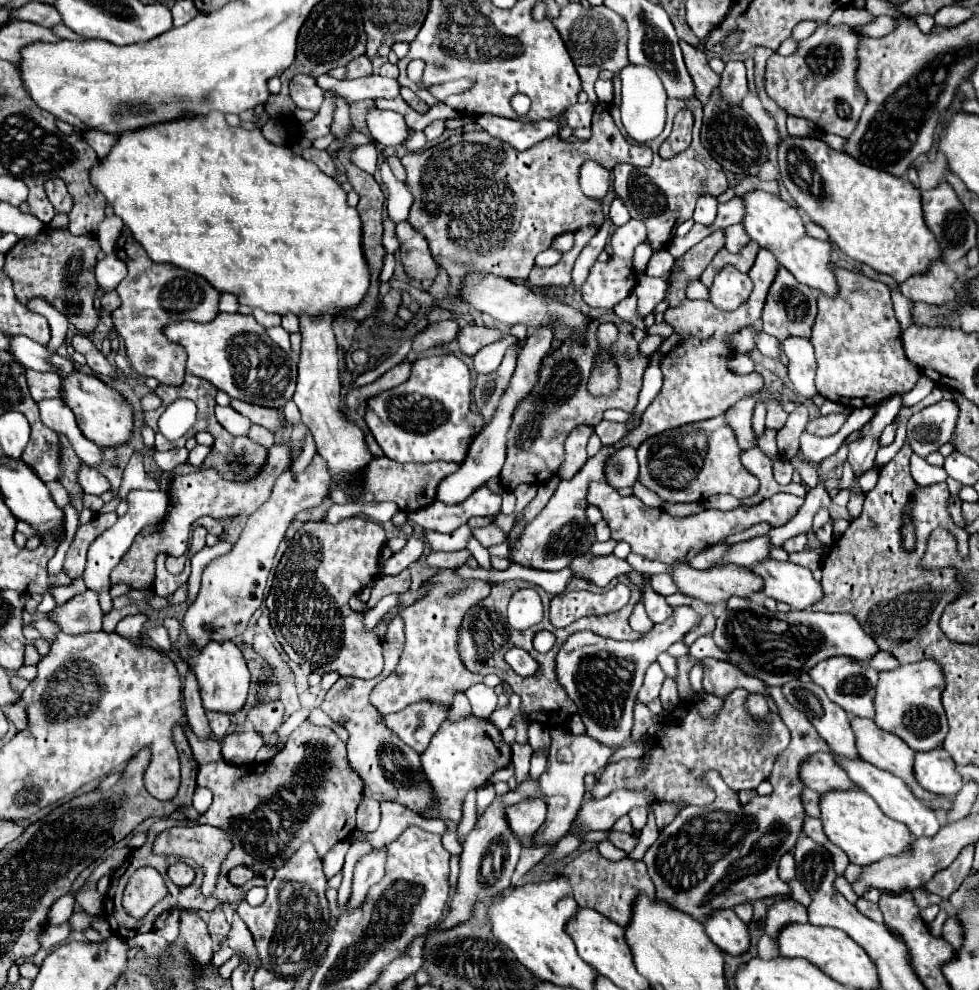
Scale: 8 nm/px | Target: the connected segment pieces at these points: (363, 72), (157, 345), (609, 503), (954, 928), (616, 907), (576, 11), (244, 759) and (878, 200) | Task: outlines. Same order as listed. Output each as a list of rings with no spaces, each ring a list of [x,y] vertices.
[[[359,56],[355,60],[351,60],[347,64],[347,74],[345,74],[345,80],[349,78],[361,78],[361,76],[367,76],[371,74],[371,62],[367,60],[367,56]]]
[[[123,228],[125,234],[119,236],[115,254],[127,264],[129,274],[117,286],[117,292],[123,304],[111,312],[113,326],[125,342],[125,350],[133,370],[141,376],[153,376],[161,384],[179,386],[185,376],[185,350],[169,342],[161,334],[161,326],[167,326],[171,320],[197,320],[211,322],[219,314],[219,292],[201,276],[187,272],[175,264],[155,264],[145,248]]]
[[[595,482],[591,488],[589,488],[589,504],[595,504],[601,508],[603,512],[603,518],[605,522],[609,524],[611,528],[611,538],[613,540],[625,540],[629,542],[631,546],[631,552],[633,552],[633,546],[635,546],[635,554],[639,552],[647,552],[647,550],[659,550],[659,552],[683,552],[683,556],[697,556],[699,552],[703,552],[705,548],[709,546],[715,546],[723,540],[727,540],[729,536],[733,534],[739,534],[759,522],[769,522],[771,526],[783,526],[785,522],[789,522],[789,518],[793,518],[797,514],[797,510],[801,508],[803,504],[803,498],[797,498],[793,494],[775,494],[767,500],[763,500],[761,504],[757,506],[741,506],[741,508],[735,508],[735,510],[729,510],[729,512],[721,512],[721,510],[701,510],[699,514],[693,514],[693,516],[685,516],[685,518],[675,518],[671,516],[669,512],[665,512],[663,508],[649,508],[645,506],[639,498],[633,498],[633,496],[621,496],[615,488],[603,484],[603,482]]]
[[[947,918],[945,926],[943,926],[943,940],[947,940],[955,950],[957,946],[961,946],[961,926],[957,926],[957,918]]]
[[[591,848],[587,852],[581,852],[579,856],[575,856],[559,874],[565,874],[571,880],[573,894],[575,894],[575,900],[579,906],[589,906],[589,908],[601,912],[603,916],[607,916],[609,920],[617,922],[619,926],[627,926],[629,906],[633,904],[633,898],[639,892],[645,892],[651,898],[655,896],[655,886],[641,860],[623,858],[619,862],[613,862],[613,860],[603,858],[597,848]]]
[[[569,2],[563,10],[561,16],[555,18],[557,30],[563,34],[563,42],[567,44],[567,50],[575,62],[575,68],[579,72],[583,90],[589,96],[589,104],[597,106],[599,100],[595,98],[593,84],[597,80],[599,70],[611,70],[619,74],[625,66],[629,66],[627,60],[627,26],[619,14],[613,14],[613,10],[605,6],[593,6],[593,8],[583,8],[579,2]]]
[[[253,730],[233,732],[221,740],[221,754],[227,764],[235,764],[235,766],[251,764],[255,762],[255,756],[263,744],[265,740]]]
[[[783,138],[777,148],[777,162],[781,180],[795,204],[811,218],[811,222],[825,228],[831,242],[849,258],[863,262],[877,272],[893,276],[899,284],[917,272],[925,272],[929,260],[941,258],[937,240],[923,222],[921,192],[911,182],[885,174],[873,166],[865,166],[857,162],[851,154],[829,148],[821,138]]]

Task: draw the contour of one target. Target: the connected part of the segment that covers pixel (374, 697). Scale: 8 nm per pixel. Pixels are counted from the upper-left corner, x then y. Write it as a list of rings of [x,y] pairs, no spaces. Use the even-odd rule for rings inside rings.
[[[437,570],[435,576],[421,584],[421,590],[425,594],[401,612],[407,638],[401,662],[397,670],[377,684],[371,694],[371,702],[381,714],[399,712],[411,702],[423,698],[451,704],[455,690],[467,690],[471,684],[483,682],[483,676],[469,672],[459,656],[459,632],[465,614],[489,596],[491,584],[475,578],[463,580],[457,570]]]

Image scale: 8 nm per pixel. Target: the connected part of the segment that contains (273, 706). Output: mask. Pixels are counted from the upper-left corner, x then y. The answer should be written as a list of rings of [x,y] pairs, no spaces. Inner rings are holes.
[[[281,702],[259,704],[249,710],[247,718],[259,734],[269,736],[283,724],[283,704]]]

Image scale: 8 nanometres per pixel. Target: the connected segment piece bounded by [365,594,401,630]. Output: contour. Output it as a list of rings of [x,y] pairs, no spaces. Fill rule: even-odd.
[[[391,594],[389,598],[383,598],[383,600],[373,608],[373,610],[369,610],[369,612],[365,614],[365,628],[367,628],[367,630],[373,630],[375,624],[377,624],[377,620],[379,620],[379,618],[389,610],[389,608],[397,606],[399,596],[401,596],[401,594]]]

